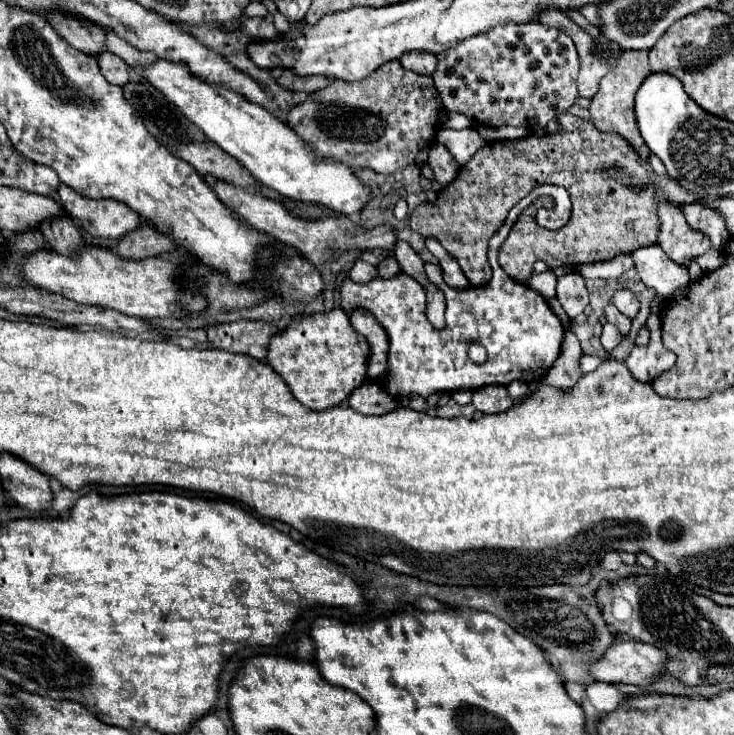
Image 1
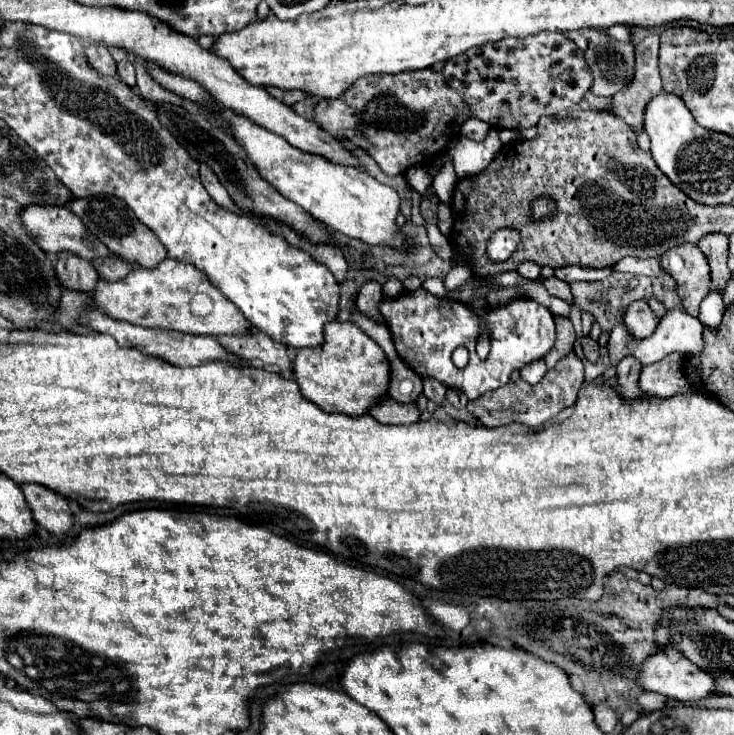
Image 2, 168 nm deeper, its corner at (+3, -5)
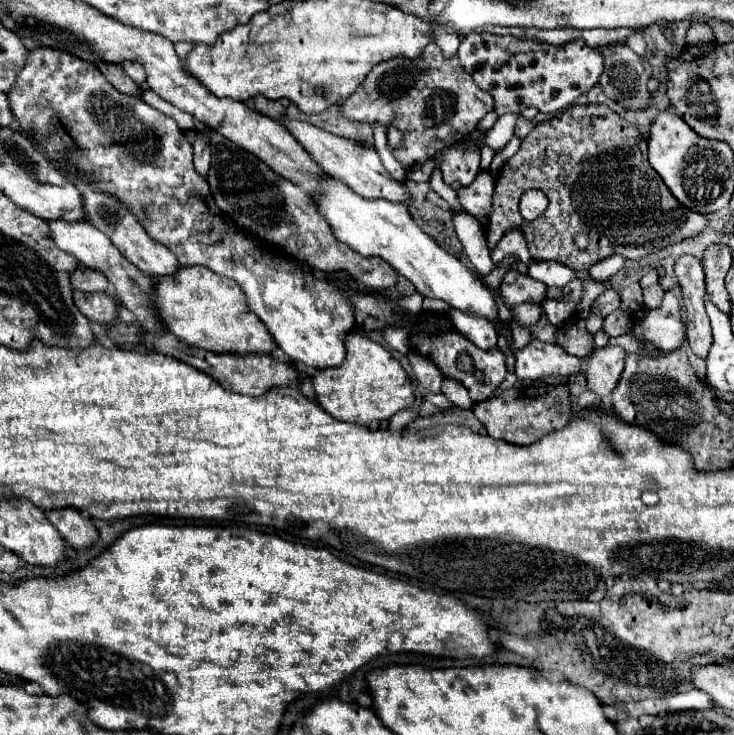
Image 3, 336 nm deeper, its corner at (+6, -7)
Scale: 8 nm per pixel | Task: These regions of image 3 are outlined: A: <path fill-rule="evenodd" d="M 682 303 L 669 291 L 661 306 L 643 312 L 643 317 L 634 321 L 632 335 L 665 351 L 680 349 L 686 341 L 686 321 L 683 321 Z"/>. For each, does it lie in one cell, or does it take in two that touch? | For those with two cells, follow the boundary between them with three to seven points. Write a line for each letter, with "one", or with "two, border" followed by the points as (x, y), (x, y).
A: one

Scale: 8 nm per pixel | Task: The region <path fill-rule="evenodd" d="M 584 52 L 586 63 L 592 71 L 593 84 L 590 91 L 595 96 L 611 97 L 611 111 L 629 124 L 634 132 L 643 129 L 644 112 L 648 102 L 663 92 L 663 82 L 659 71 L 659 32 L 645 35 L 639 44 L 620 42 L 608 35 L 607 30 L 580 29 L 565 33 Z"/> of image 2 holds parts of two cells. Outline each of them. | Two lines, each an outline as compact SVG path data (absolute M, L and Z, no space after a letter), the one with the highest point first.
M580 29L565 33L584 52L586 63L592 71L593 84L590 91L595 96L613 97L631 85L635 73L635 46L631 42L620 42L608 35L607 30Z
M659 32L645 35L639 44L635 46L635 73L631 85L620 93L611 97L613 100L611 111L629 124L634 132L640 133L643 129L644 112L648 102L663 92L663 82L659 71Z

